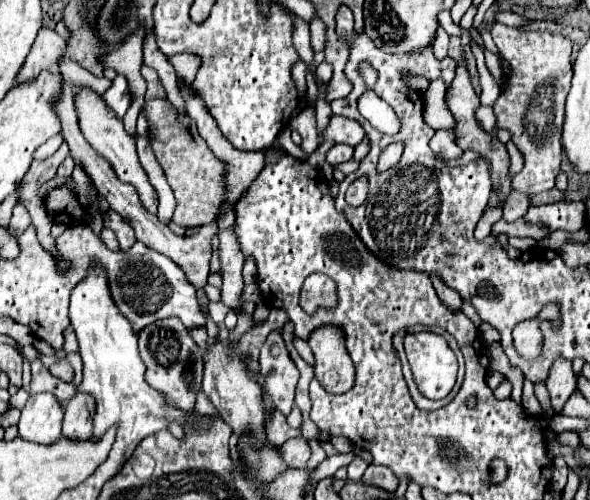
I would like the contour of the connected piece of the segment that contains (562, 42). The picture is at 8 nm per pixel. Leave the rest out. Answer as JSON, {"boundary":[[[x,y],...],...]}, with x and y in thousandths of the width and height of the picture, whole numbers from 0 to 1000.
{"boundary":[[[847,46],[834,50],[834,74],[844,106],[864,134],[864,150],[858,154],[851,186],[837,206],[841,258],[864,262],[868,286],[888,310],[888,338],[868,358],[868,374],[892,390],[932,382],[942,370],[942,350],[949,346],[953,322],[949,258],[956,198],[969,158],[969,82],[956,70],[929,62],[888,62]]]}

